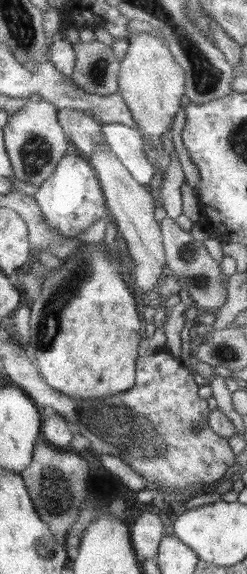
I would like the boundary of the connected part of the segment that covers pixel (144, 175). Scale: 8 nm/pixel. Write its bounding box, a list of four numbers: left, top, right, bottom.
[101,124,156,184]

